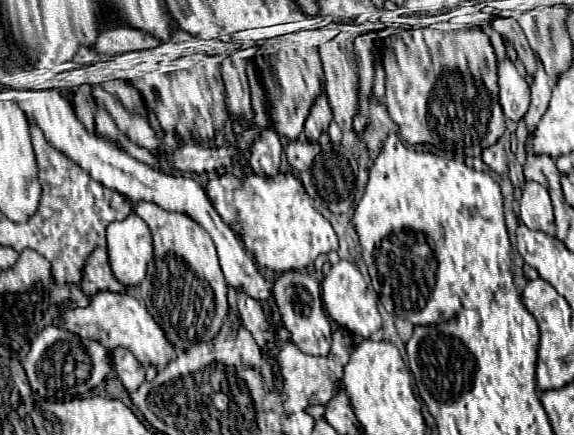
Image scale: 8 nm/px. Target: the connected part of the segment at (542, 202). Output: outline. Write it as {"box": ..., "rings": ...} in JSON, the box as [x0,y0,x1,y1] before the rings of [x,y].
{"box":[519,181,555,235],"rings":[[[527,181],[519,203],[521,203],[521,221],[529,229],[539,229],[547,235],[555,235],[553,205],[551,205],[549,193],[543,185],[539,185],[535,181]]]}

